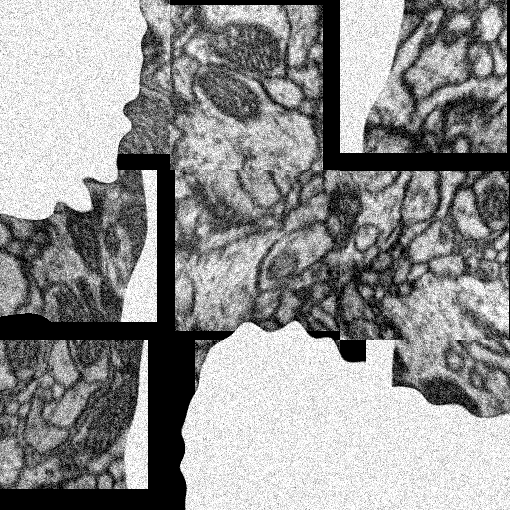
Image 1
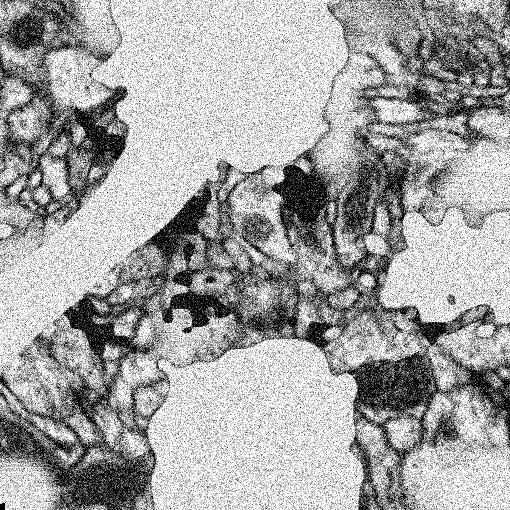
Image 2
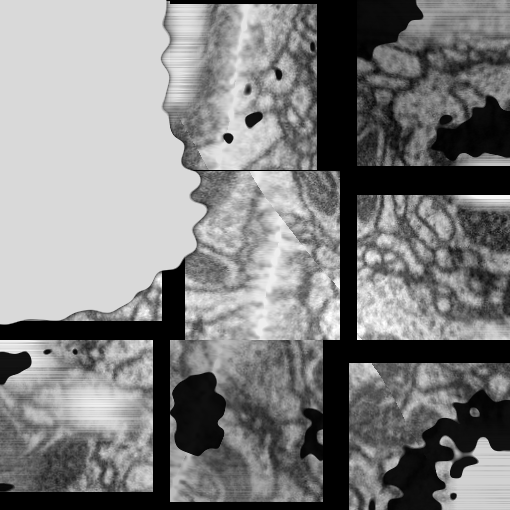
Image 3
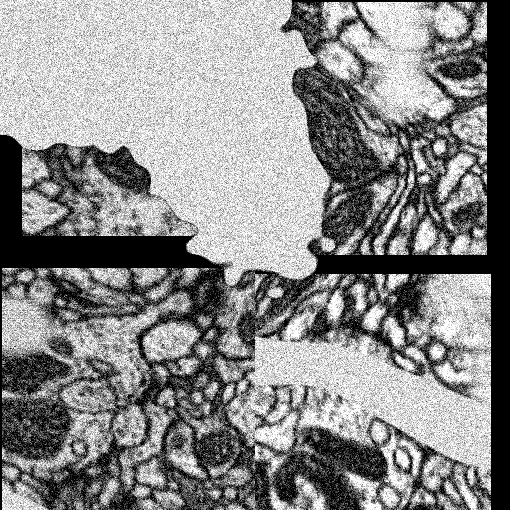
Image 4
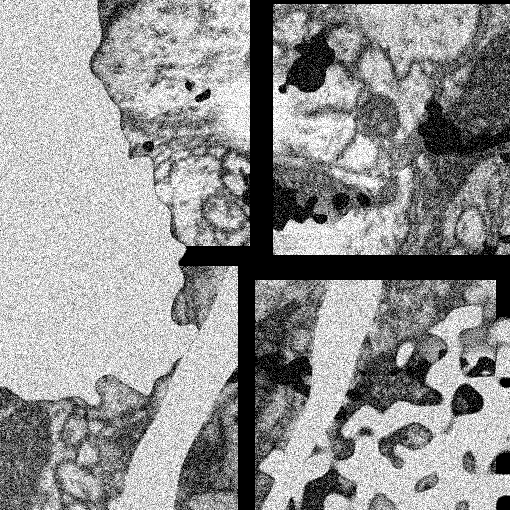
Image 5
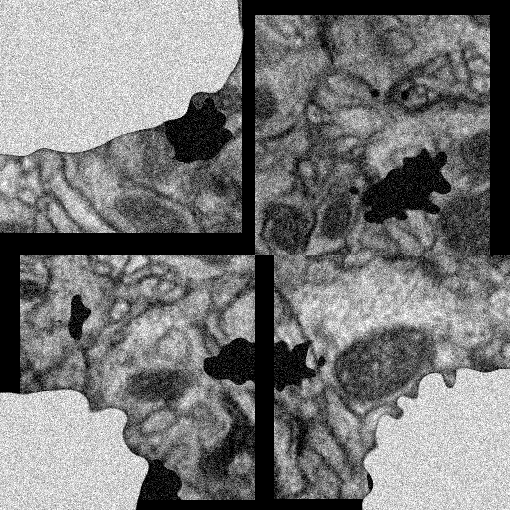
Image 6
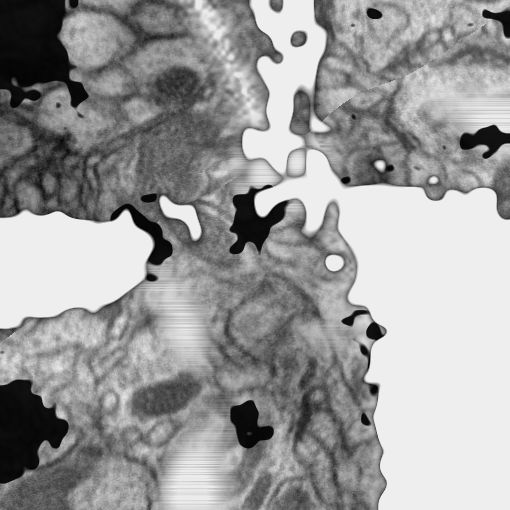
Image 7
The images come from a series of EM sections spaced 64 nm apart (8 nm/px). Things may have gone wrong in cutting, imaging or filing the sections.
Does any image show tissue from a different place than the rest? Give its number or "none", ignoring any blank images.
5

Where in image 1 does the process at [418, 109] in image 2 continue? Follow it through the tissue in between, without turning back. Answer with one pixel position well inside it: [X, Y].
[311, 244]

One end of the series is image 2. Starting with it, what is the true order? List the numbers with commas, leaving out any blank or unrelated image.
2, 3, 6, 7, 4, 1

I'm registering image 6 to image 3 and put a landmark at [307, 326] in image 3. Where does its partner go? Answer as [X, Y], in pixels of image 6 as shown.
[286, 319]

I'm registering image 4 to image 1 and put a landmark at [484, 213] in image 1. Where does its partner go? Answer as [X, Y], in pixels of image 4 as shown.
[202, 455]

